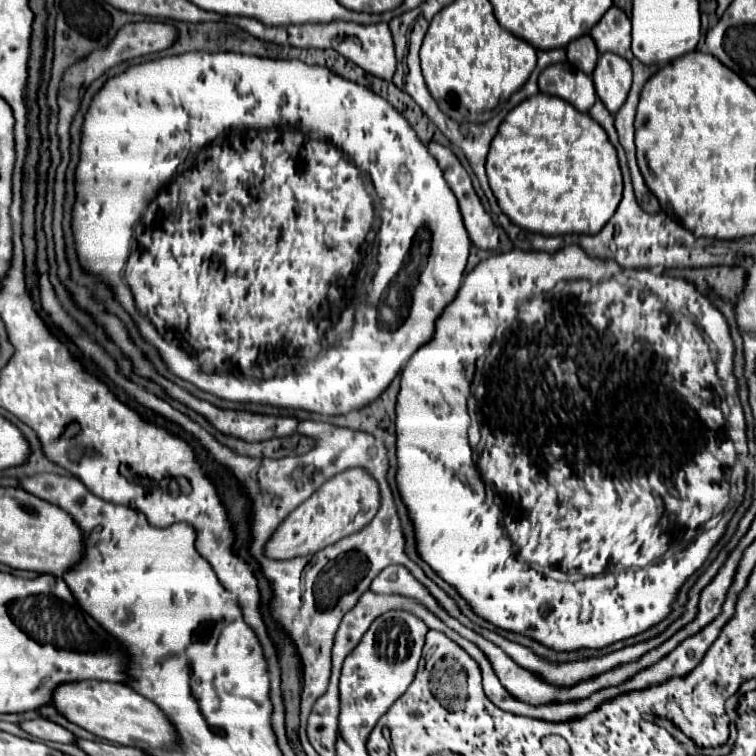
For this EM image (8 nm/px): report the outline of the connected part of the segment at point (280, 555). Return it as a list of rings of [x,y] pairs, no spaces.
[[[345,469],[323,483],[299,509],[283,521],[283,525],[275,531],[275,537],[265,545],[265,553],[275,559],[291,559],[297,555],[315,553],[319,549],[353,535],[357,527],[367,525],[381,507],[381,491],[379,483],[371,477],[367,469]]]

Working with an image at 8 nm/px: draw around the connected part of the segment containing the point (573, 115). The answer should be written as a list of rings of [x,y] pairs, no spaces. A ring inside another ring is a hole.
[[[543,93],[525,99],[503,119],[493,137],[485,167],[501,211],[515,225],[541,235],[557,235],[557,231],[577,235],[599,233],[599,229],[603,229],[603,225],[615,215],[623,193],[623,175],[617,151],[605,129],[587,113],[579,113],[571,103]]]

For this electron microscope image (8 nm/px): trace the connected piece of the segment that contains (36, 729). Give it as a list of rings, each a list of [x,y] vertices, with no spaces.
[[[47,719],[23,721],[21,727],[27,733],[31,733],[31,735],[35,735],[39,739],[45,739],[45,741],[59,741],[59,743],[69,743],[69,745],[75,745],[75,741],[77,741],[77,737],[71,731],[67,731],[65,727],[61,727],[61,725],[53,723],[53,721],[47,721]]]

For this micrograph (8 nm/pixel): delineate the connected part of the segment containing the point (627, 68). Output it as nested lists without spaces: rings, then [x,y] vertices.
[[[603,53],[592,73],[592,80],[597,97],[609,113],[617,113],[631,89],[631,65],[619,55]]]

